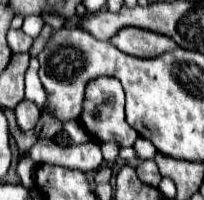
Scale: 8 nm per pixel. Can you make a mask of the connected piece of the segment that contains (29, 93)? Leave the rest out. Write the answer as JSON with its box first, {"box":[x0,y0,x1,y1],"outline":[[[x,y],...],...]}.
{"box":[25,57,45,110],"outline":[[[31,57],[29,63],[29,70],[25,74],[25,98],[29,100],[35,100],[35,104],[43,110],[45,106],[45,90],[39,82],[39,76],[37,76],[37,70],[39,70],[40,64],[36,57]]]}

